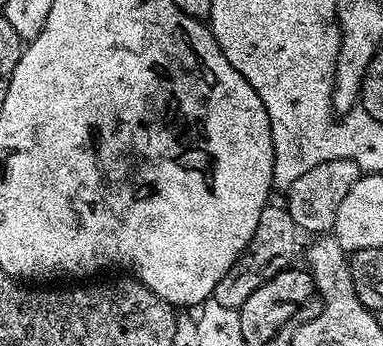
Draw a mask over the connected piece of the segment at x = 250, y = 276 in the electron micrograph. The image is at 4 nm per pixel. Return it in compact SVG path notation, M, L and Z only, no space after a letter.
M269 202L262 210L262 218L258 218L258 230L254 230L254 238L250 238L250 242L244 247L244 253L236 257L234 266L230 266L226 274L222 274L222 282L214 286L211 297L216 299L219 305L239 310L242 302L246 302L246 298L250 298L250 294L254 294L254 290L258 290L262 282L270 282L274 274L278 274L295 261L292 260L295 256L297 259L296 236L298 237L298 229L294 218L290 218L287 207L283 203Z

